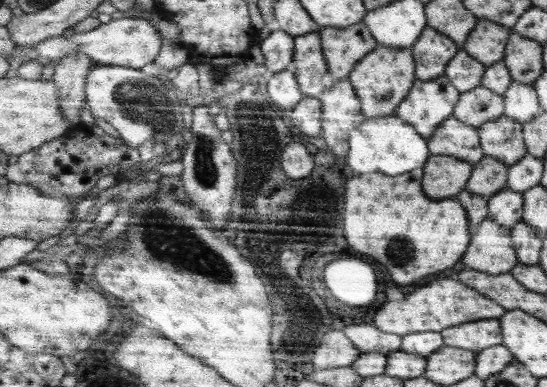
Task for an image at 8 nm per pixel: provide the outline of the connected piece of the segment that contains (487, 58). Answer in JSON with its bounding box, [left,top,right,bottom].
[462,18,513,66]

